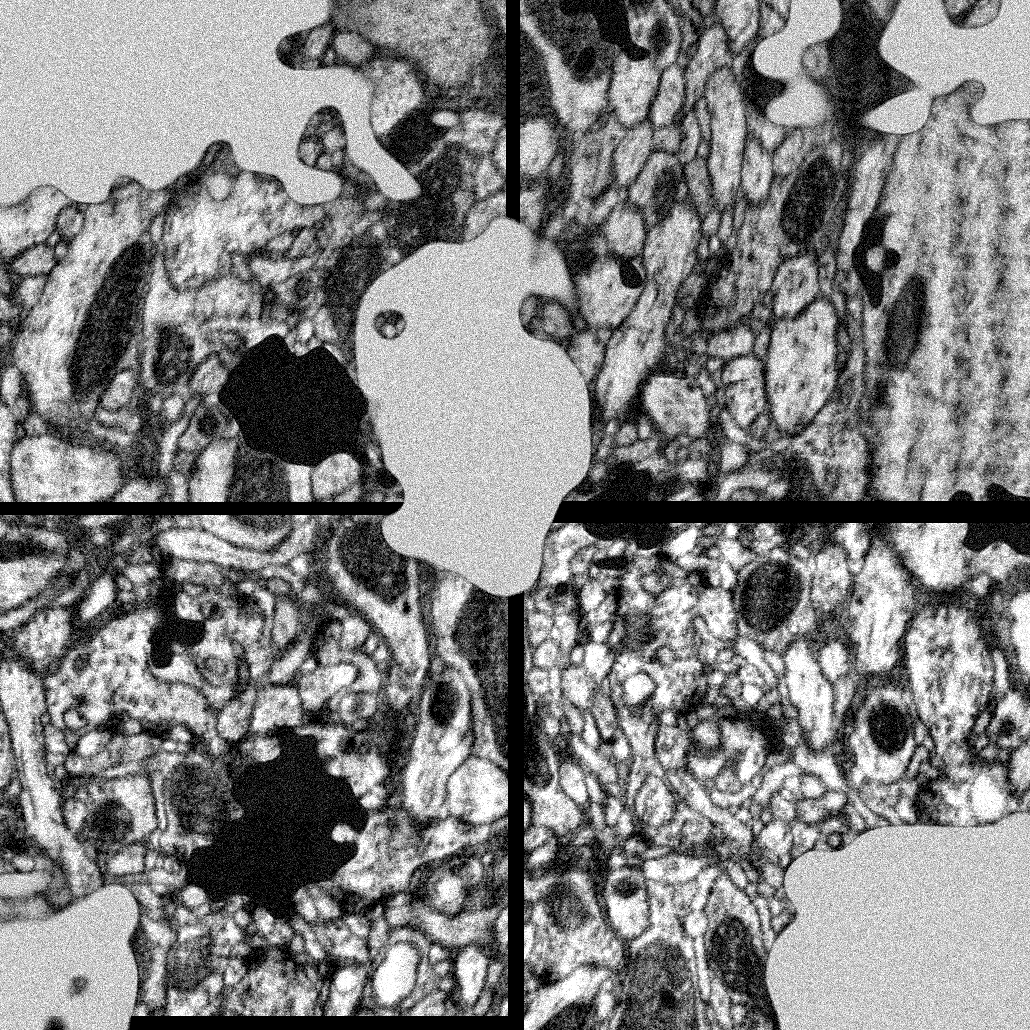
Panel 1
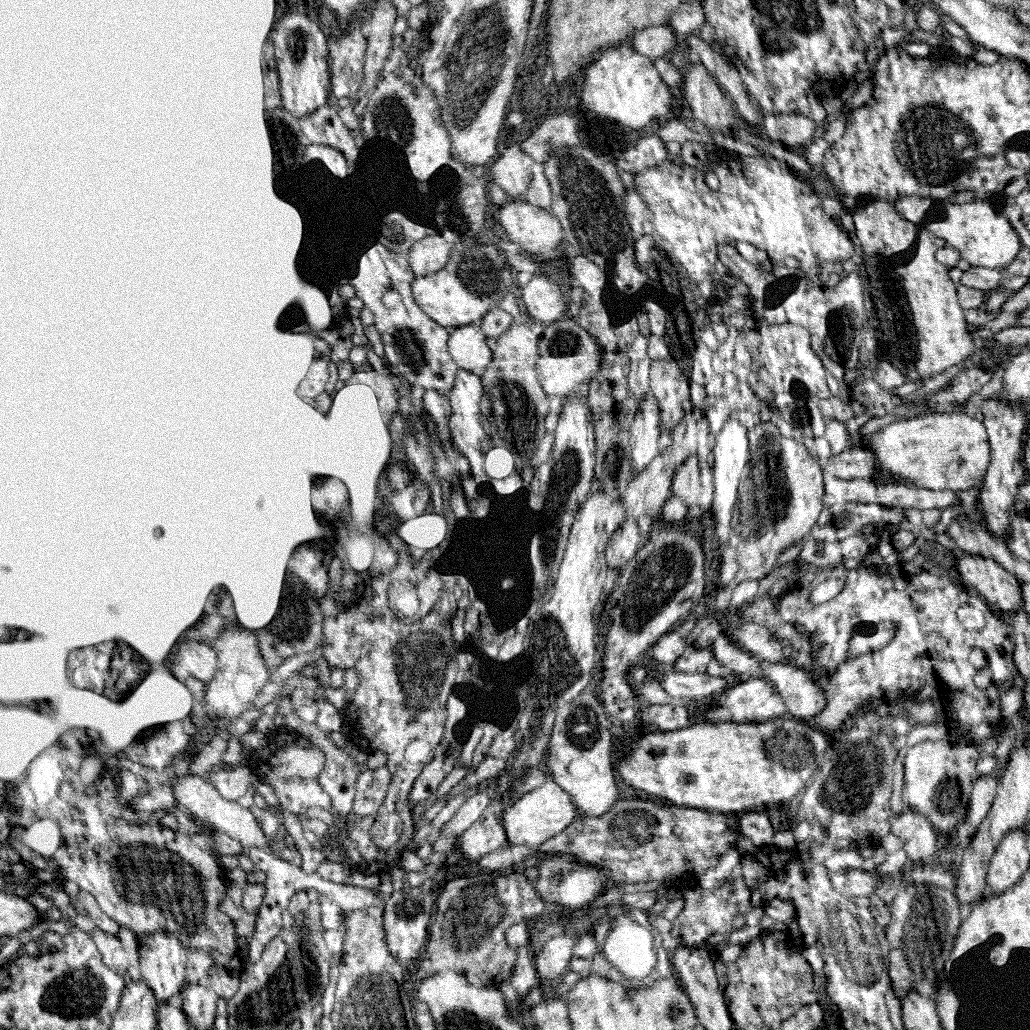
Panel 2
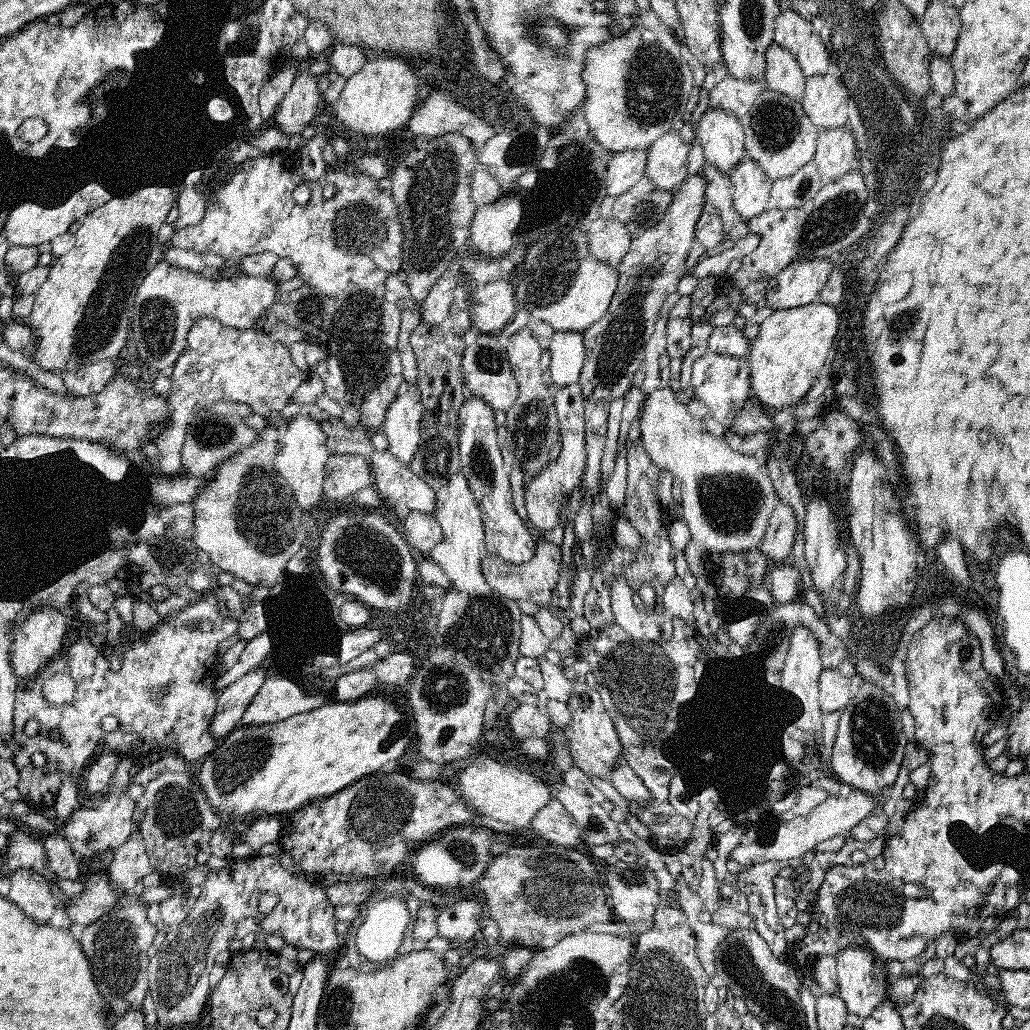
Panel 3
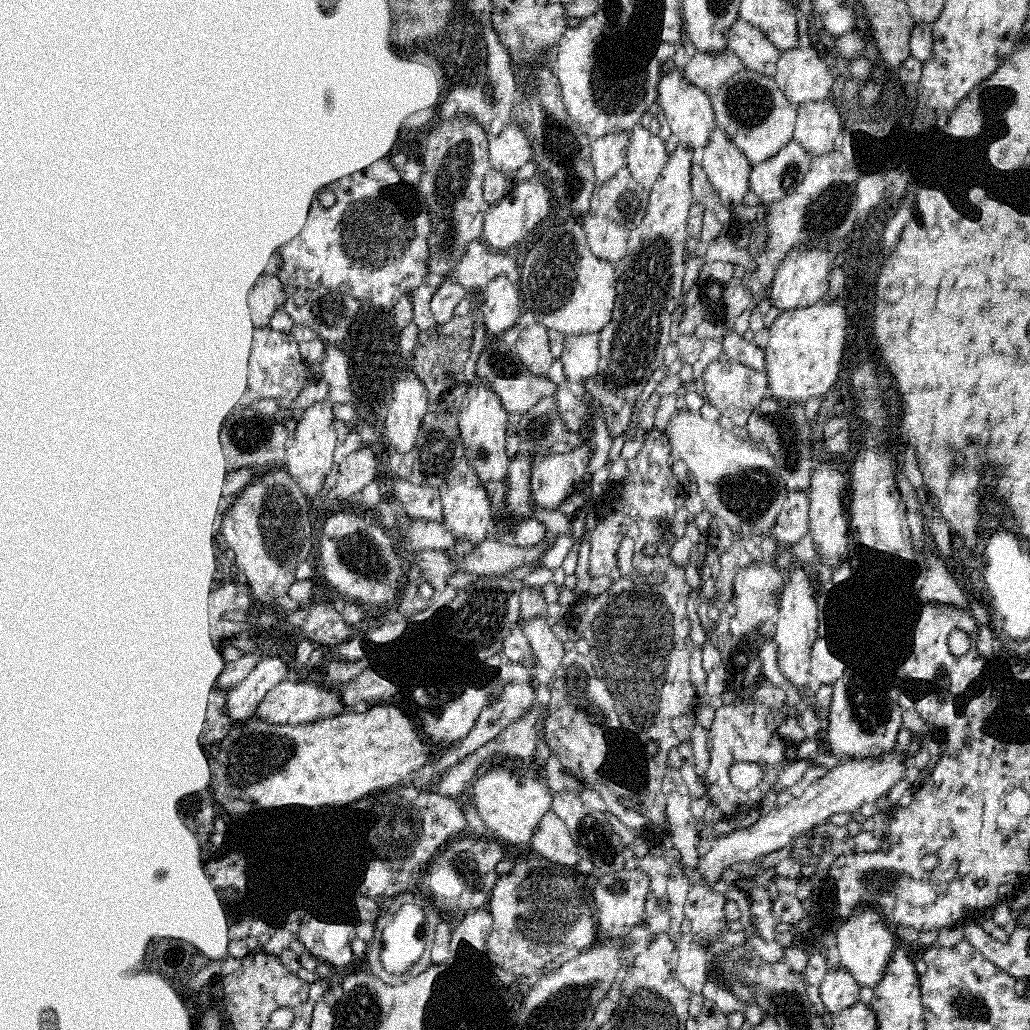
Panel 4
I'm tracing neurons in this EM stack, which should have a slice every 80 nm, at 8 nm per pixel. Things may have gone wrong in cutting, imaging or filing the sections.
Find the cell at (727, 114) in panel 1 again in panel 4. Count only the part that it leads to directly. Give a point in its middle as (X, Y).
(689, 110)

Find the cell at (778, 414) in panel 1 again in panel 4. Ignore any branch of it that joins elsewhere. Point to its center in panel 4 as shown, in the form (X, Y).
(804, 348)

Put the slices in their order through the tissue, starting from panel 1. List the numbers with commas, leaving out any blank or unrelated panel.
1, 2, 3, 4

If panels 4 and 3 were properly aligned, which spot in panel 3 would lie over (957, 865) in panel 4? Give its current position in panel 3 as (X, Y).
(942, 895)

